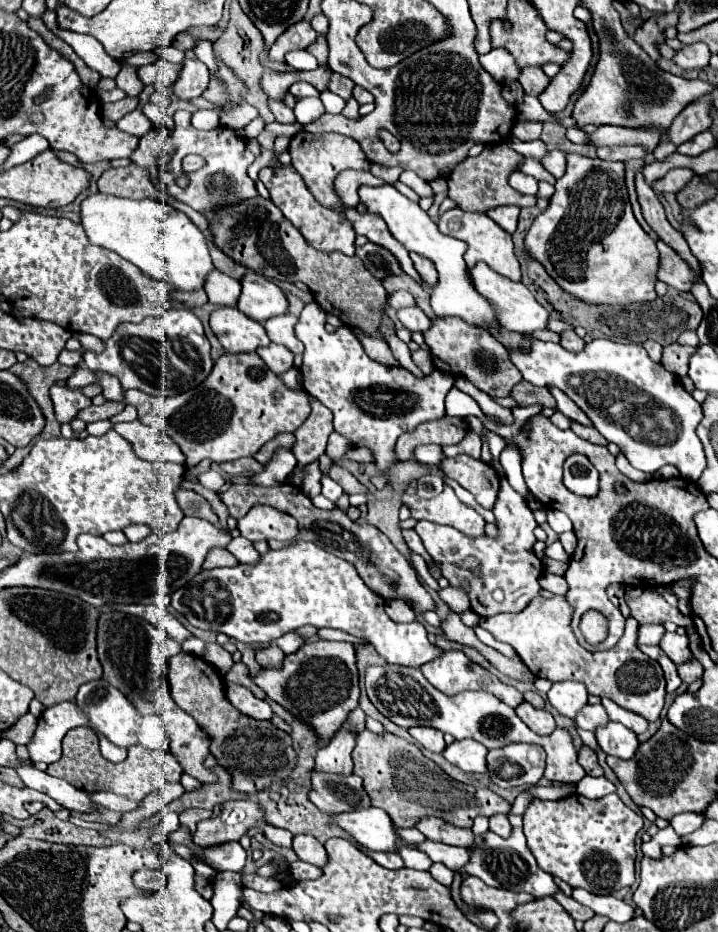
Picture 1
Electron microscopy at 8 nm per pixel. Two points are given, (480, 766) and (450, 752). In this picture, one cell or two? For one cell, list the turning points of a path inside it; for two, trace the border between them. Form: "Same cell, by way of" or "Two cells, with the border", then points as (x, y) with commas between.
Same cell, by way of (465, 755)

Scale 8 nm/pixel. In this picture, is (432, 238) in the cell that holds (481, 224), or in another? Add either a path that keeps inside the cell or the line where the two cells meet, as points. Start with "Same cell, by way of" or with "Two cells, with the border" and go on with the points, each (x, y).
Two cells, with the border (437, 223), (440, 233), (455, 237), (467, 245), (463, 258), (469, 268)

